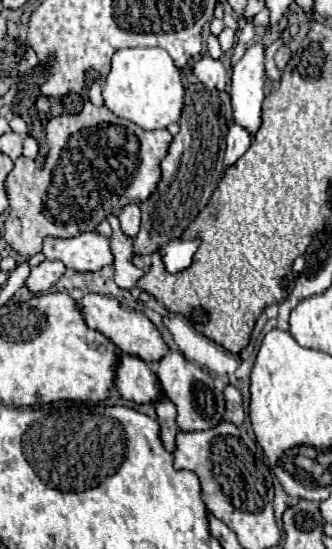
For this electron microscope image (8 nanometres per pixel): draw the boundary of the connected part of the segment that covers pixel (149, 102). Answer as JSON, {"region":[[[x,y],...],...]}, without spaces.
{"region":[[[120,49],[112,57],[112,71],[106,77],[102,87],[102,95],[106,107],[122,117],[132,121],[142,129],[166,129],[170,123],[176,123],[182,113],[184,105],[184,87],[182,87],[182,73],[174,65],[172,57],[160,49]]]}

